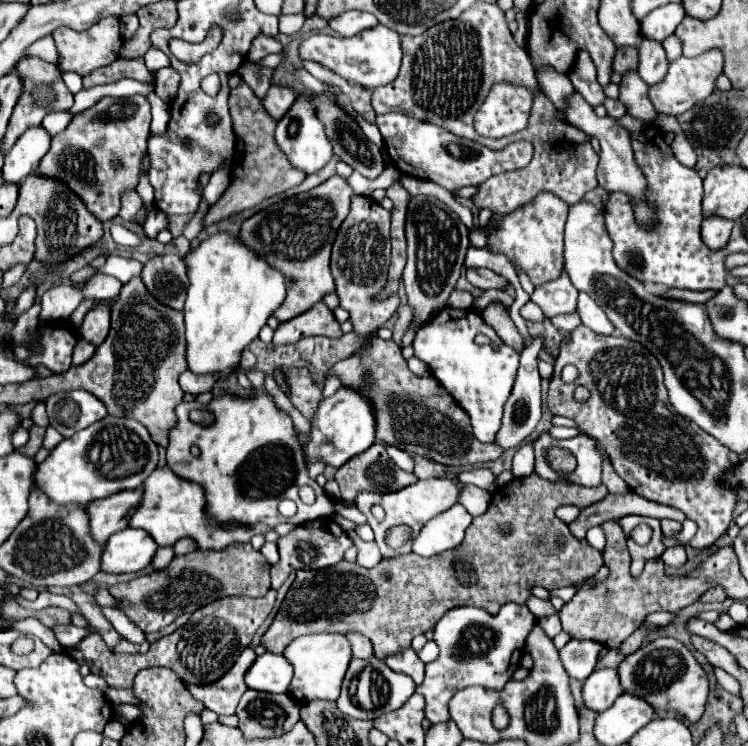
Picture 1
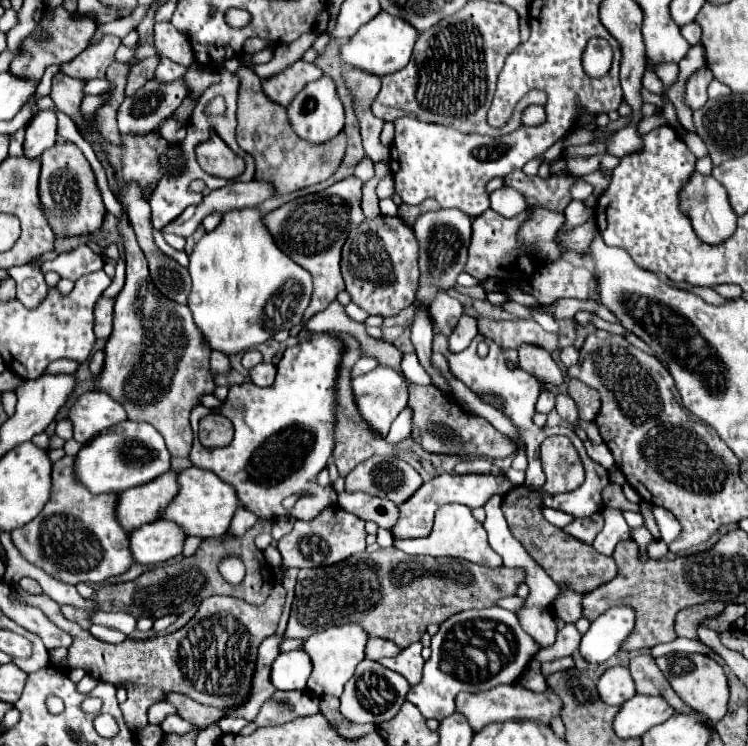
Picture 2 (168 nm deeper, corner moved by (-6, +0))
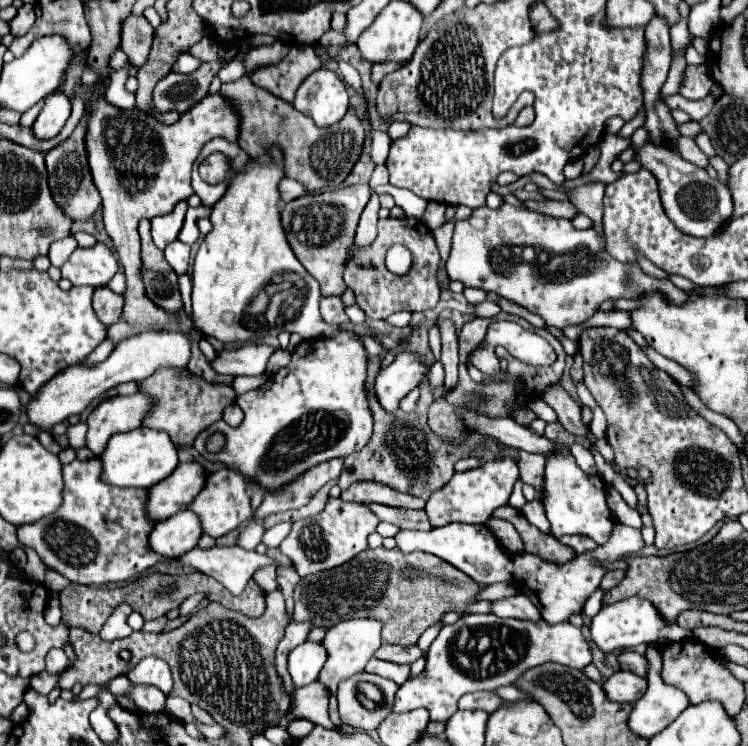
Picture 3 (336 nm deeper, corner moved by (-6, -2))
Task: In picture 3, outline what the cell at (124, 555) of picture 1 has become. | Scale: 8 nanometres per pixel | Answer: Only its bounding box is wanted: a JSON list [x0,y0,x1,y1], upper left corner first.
[150,511,202,557]

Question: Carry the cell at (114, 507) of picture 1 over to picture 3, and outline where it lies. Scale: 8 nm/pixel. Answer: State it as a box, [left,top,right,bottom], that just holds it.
[148,463,206,521]

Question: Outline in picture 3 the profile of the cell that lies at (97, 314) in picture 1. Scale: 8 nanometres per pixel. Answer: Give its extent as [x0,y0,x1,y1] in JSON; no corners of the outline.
[92,287,124,327]

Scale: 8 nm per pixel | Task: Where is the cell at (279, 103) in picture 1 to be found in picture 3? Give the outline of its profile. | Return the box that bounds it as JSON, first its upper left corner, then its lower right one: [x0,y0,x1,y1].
[248,45,322,103]

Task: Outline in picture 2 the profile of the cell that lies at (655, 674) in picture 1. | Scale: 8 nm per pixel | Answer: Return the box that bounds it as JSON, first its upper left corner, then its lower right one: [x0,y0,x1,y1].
[656,653,728,723]

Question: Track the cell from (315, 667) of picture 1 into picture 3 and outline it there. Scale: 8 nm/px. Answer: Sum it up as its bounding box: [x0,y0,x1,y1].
[320,619,382,693]

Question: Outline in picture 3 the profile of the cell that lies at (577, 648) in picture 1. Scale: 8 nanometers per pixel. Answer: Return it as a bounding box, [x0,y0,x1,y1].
[590,597,692,653]

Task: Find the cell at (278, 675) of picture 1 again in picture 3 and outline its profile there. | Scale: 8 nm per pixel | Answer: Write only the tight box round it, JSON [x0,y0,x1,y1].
[288,641,326,687]

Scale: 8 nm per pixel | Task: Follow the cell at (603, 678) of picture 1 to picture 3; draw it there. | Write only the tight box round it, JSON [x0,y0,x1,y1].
[602,671,648,703]

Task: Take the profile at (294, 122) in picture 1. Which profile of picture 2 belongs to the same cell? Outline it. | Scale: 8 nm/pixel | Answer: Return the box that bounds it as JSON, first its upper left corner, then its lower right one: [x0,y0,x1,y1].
[288,75,344,143]

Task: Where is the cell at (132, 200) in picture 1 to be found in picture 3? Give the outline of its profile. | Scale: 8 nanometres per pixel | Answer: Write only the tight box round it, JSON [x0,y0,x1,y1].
[140,221,182,313]

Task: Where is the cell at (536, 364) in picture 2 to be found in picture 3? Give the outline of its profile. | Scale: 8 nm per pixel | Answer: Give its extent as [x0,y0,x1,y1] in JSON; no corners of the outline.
[542,383,588,437]

